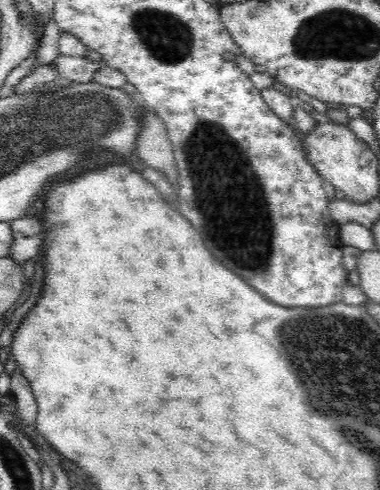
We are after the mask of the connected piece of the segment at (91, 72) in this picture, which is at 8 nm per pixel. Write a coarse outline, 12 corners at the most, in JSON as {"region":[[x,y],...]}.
{"region":[[59,54],[52,63],[60,79],[93,82],[103,60]]}

